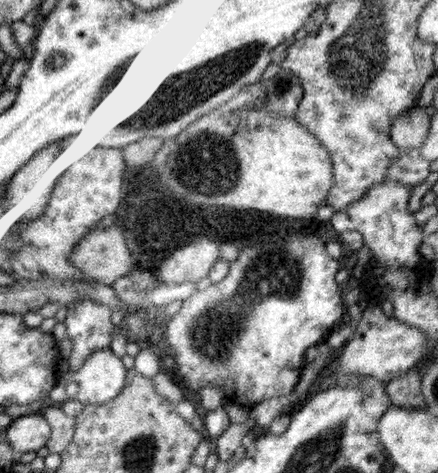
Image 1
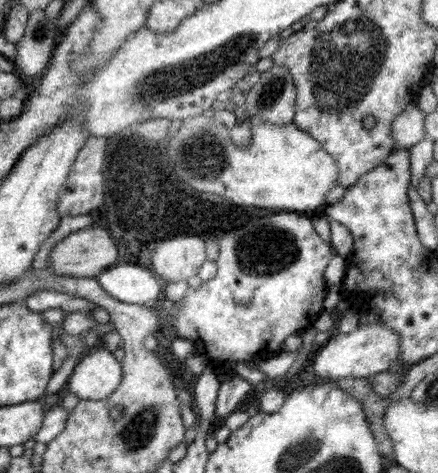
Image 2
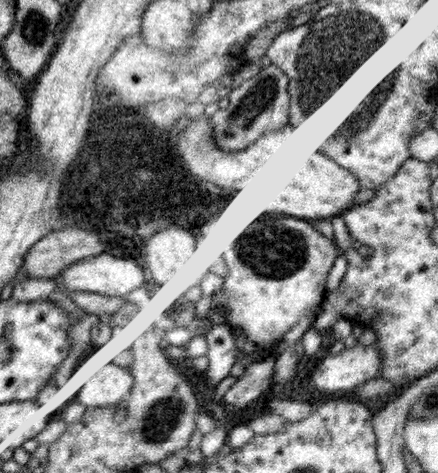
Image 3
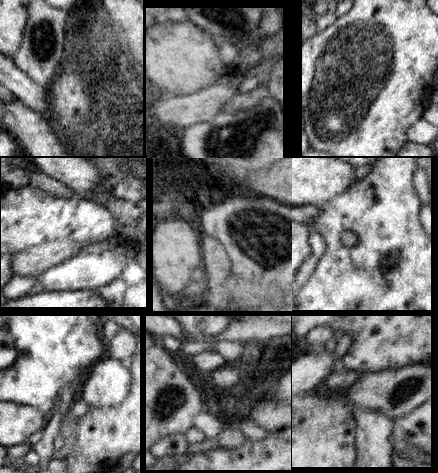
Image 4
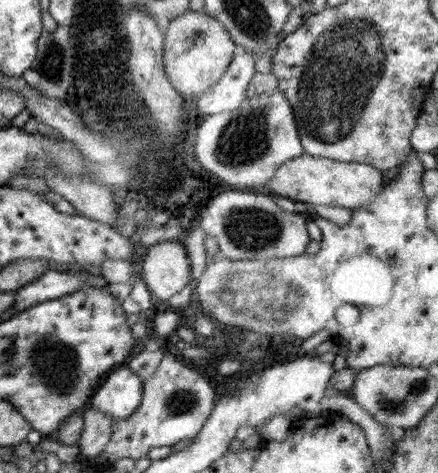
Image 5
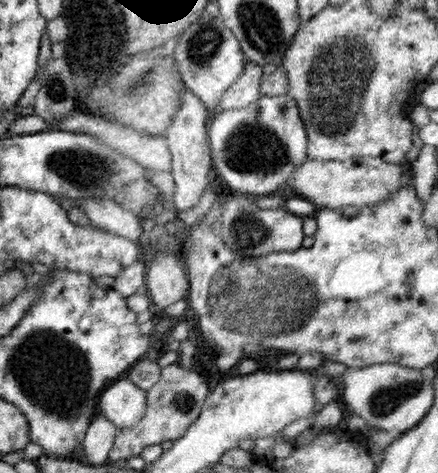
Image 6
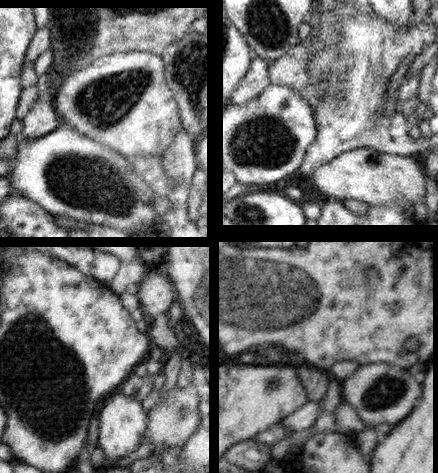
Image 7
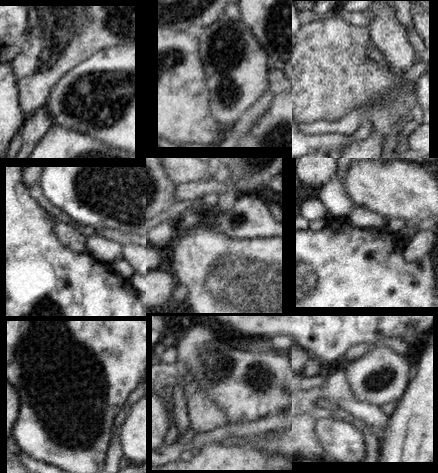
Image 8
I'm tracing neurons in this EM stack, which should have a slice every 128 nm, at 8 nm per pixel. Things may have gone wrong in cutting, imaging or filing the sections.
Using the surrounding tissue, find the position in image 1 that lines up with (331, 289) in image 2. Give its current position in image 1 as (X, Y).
(337, 295)

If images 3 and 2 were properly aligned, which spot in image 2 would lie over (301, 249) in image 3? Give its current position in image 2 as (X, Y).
(291, 238)

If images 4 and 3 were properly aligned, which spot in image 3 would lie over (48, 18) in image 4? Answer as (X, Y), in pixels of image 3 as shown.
(45, 18)

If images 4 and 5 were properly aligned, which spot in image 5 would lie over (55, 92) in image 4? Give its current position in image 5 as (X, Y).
(56, 97)

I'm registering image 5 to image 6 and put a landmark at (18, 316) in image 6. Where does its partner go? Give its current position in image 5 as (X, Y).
(20, 306)

